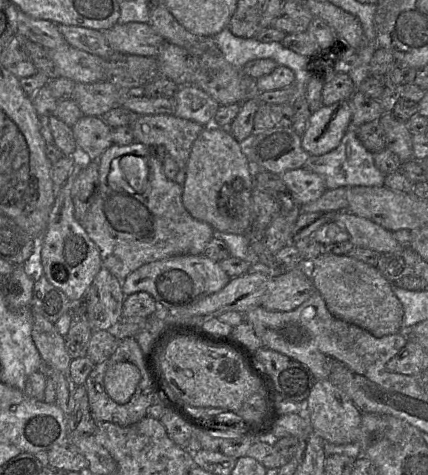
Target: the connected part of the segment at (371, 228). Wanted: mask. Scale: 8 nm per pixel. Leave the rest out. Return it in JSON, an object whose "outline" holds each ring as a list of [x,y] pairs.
{"outline":[[[348,211],[335,213],[333,222],[347,231],[355,247],[367,248],[380,254],[409,248],[401,246],[394,238],[393,232]]]}

